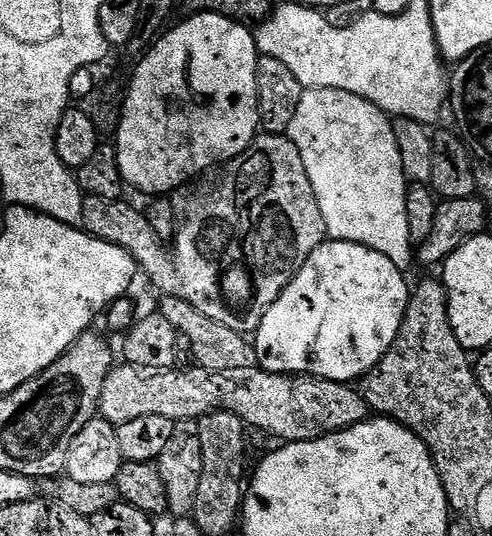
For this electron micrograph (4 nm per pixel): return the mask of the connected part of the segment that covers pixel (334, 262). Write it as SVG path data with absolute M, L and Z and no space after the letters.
M328 240L322 242L314 252L305 260L303 267L297 272L297 276L281 292L281 296L265 312L265 316L259 321L259 329L253 335L255 351L259 357L259 366L271 374L311 374L314 378L328 378L334 382L354 383L362 379L363 375L369 373L374 366L385 356L385 352L397 340L397 332L403 323L403 317L407 311L407 301L411 298L411 290L405 279L404 271L389 260L389 256L381 256L381 252L373 252L367 246L356 242L337 242Z

